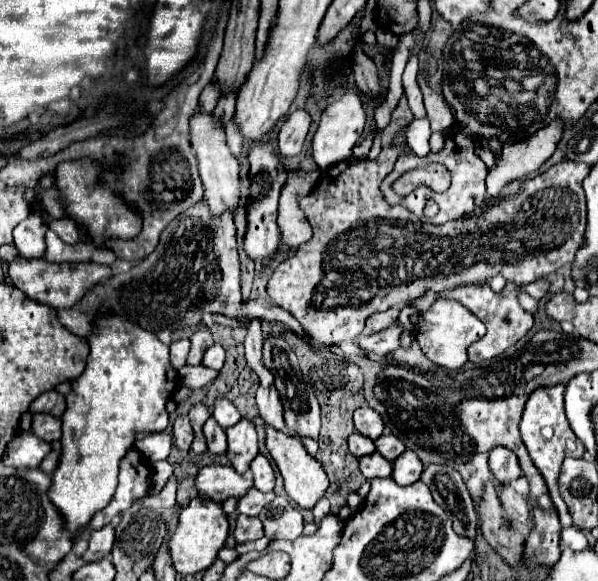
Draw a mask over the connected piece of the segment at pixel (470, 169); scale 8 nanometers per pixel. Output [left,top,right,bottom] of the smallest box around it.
[381,135,487,225]

